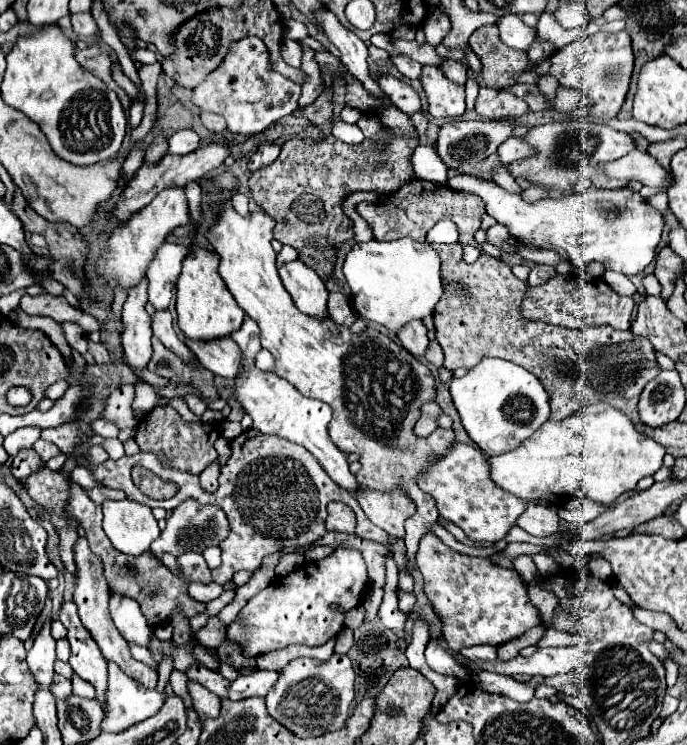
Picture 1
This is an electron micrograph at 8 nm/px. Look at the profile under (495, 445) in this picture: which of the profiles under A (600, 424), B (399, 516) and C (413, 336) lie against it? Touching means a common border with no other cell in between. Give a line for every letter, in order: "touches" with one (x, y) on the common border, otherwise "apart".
A: touches (521, 443)
B: apart
C: apart

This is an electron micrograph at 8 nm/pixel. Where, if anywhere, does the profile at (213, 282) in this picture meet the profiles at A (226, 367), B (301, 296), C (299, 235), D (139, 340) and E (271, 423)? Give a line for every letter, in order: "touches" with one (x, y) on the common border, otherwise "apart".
A: touches (207, 340)
B: apart
C: apart
D: apart
E: touches (239, 327)

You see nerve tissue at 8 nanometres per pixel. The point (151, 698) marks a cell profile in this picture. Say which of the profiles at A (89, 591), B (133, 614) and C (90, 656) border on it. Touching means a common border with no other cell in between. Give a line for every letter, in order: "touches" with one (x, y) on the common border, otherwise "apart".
A: touches (130, 676)
B: apart
C: touches (106, 685)

